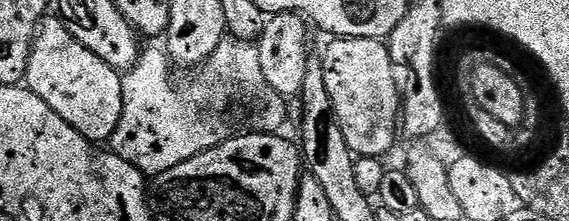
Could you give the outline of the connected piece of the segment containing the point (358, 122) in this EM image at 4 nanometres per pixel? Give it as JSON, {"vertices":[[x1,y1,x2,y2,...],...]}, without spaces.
{"vertices":[[349,36,343,38,336,38,331,41,332,45,322,52,324,58,324,73,326,74,326,90,330,90,330,102,334,102,334,114,338,118,338,122,344,131,346,142,350,146,350,150,357,157,363,158,366,156,374,156,377,158,387,157,387,152,391,150,396,144,396,132,398,136,398,125,402,120,402,88,398,83,396,84,396,68,392,65,394,60,393,53,388,51,387,43,384,40,371,40,370,38,350,38]]}

